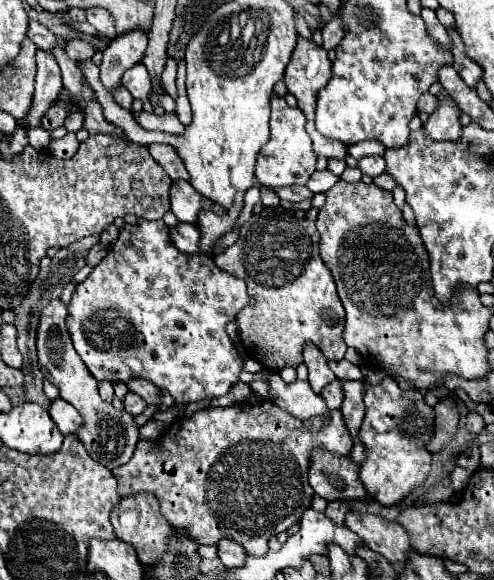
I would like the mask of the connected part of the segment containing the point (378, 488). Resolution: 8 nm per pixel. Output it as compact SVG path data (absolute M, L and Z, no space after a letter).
M385 378L377 386L365 390L365 418L359 428L359 440L365 446L365 458L361 462L359 478L367 488L369 496L391 506L421 484L431 470L431 454L425 442L435 432L433 408L425 404L419 390L403 392L395 380Z

